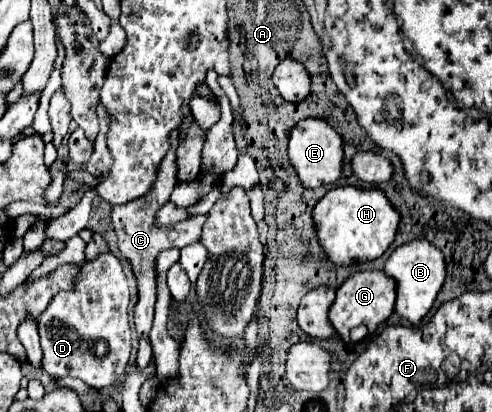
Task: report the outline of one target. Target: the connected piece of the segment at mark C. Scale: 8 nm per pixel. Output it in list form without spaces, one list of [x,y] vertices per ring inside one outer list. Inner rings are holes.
[[[170,148],[170,152],[162,158],[162,164],[158,166],[158,182],[154,182],[154,188],[150,188],[148,196],[144,196],[142,200],[132,200],[130,204],[112,206],[112,224],[114,224],[114,230],[118,234],[118,248],[120,248],[122,256],[128,260],[128,264],[132,266],[132,272],[134,272],[136,284],[138,284],[138,302],[134,306],[134,326],[138,336],[142,336],[146,340],[150,338],[157,298],[154,260],[162,250],[184,248],[188,244],[194,244],[200,238],[200,230],[202,230],[207,218],[206,214],[199,214],[172,224],[172,226],[156,226],[154,224],[154,214],[170,198],[170,190],[172,190],[172,184],[176,180],[176,172],[178,172],[178,166],[174,164],[174,148]]]

